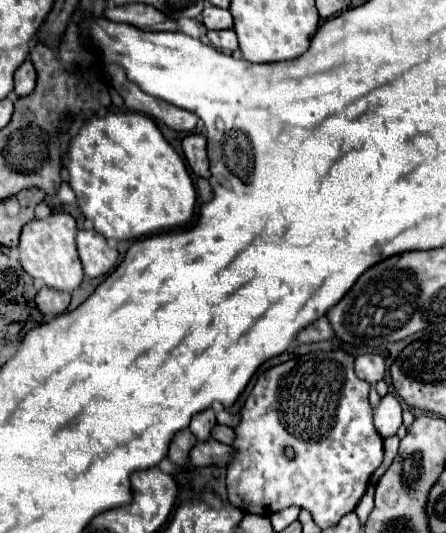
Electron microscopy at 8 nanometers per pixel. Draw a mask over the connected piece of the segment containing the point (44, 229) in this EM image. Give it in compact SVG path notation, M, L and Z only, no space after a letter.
M54 213L48 219L34 219L28 223L28 227L22 229L20 235L20 263L24 271L32 277L42 281L46 287L56 289L56 291L68 291L72 293L74 289L80 287L84 279L82 263L76 251L76 221L70 213Z

